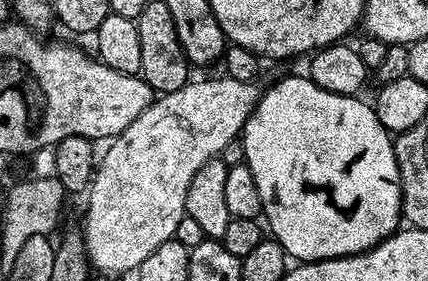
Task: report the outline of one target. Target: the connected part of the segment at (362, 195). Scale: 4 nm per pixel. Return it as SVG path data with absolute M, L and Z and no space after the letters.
M303 75L303 77L283 77L271 90L264 92L260 96L259 101L255 105L255 110L251 112L251 118L243 124L243 132L241 134L241 140L245 143L245 155L247 156L246 165L249 167L249 171L253 171L253 179L257 183L257 191L261 191L261 203L263 204L262 216L267 217L265 220L266 228L269 230L270 236L279 242L288 258L294 259L299 263L306 263L308 261L328 261L334 257L352 257L358 253L364 253L367 249L373 248L374 245L379 245L385 240L385 238L391 236L396 232L401 225L401 214L403 212L403 192L401 191L401 175L399 174L399 168L397 167L397 159L395 158L395 142L392 134L388 133L386 127L381 123L381 119L377 119L374 108L370 104L367 105L363 101L359 101L358 96L346 97L345 95L337 95L336 93L330 93L325 91L321 87L317 87L311 82L310 76Z

